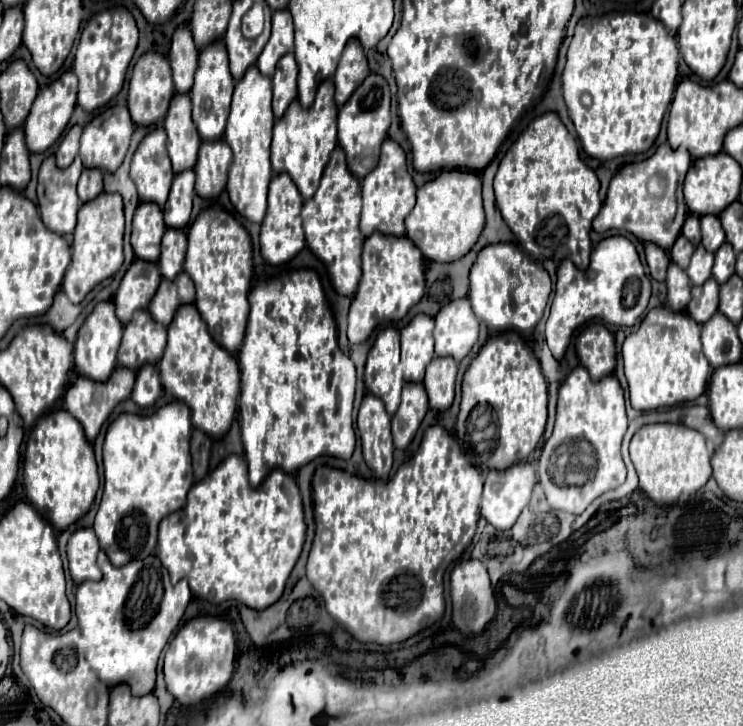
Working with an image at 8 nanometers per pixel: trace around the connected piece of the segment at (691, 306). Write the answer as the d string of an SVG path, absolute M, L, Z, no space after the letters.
M708 279L702 287L692 287L692 301L688 303L688 315L696 323L706 323L718 311L718 283Z

